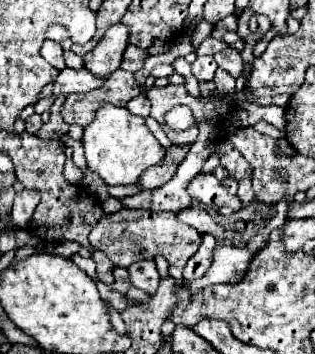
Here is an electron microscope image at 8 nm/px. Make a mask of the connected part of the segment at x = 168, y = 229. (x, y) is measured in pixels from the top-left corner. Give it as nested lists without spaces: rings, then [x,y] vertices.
[[[122,209],[102,217],[90,231],[90,245],[100,249],[114,265],[128,267],[136,261],[162,255],[170,263],[170,275],[174,275],[178,281],[182,281],[182,269],[186,261],[198,251],[198,241],[202,241],[200,233],[190,225],[180,223],[176,213],[170,211],[154,213],[144,209]]]

